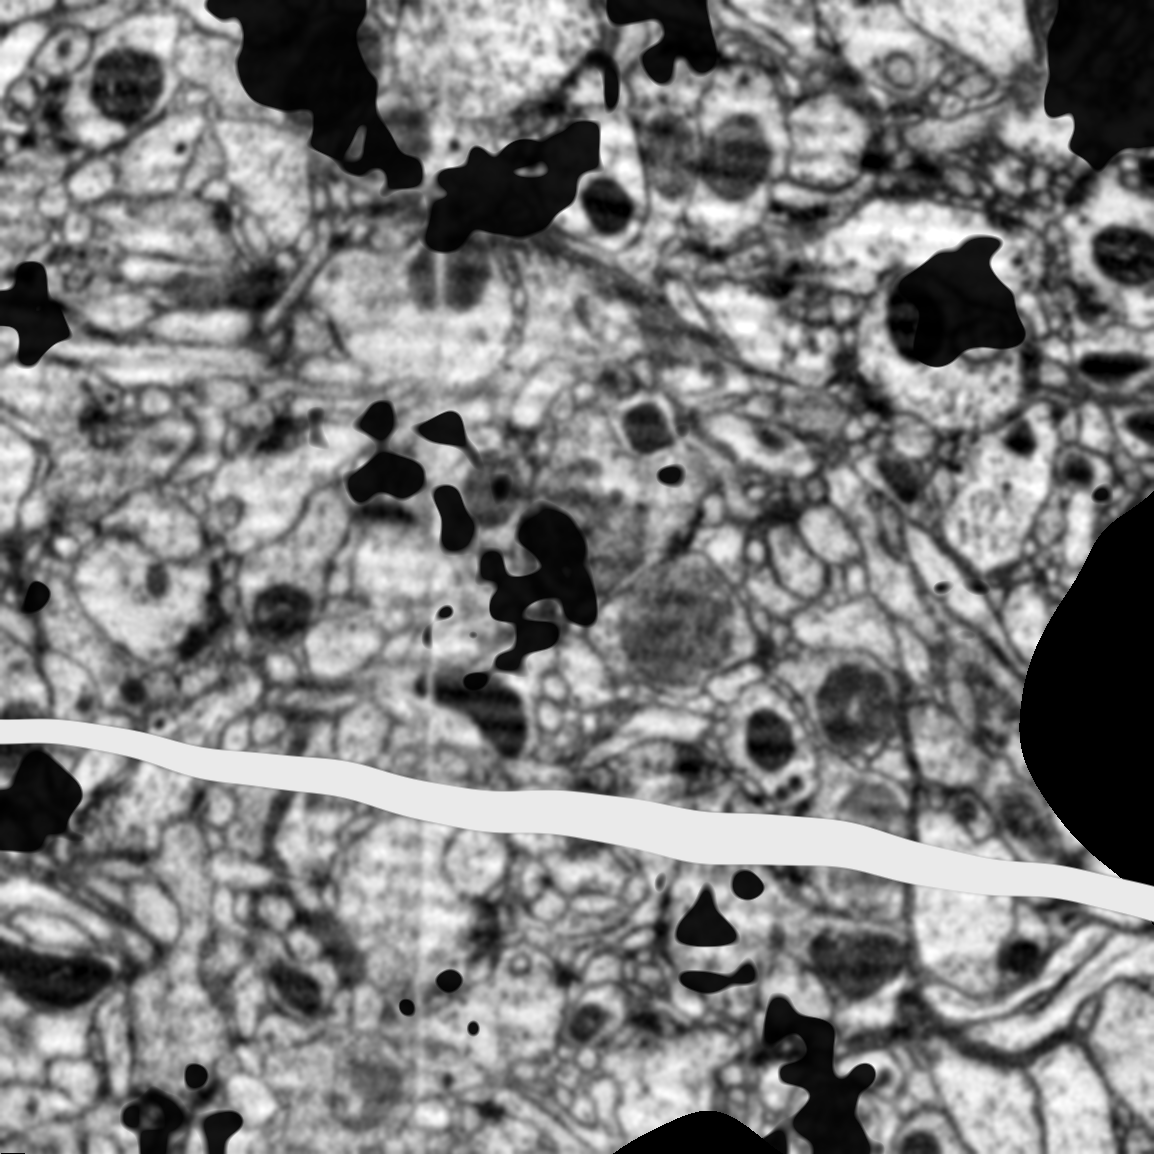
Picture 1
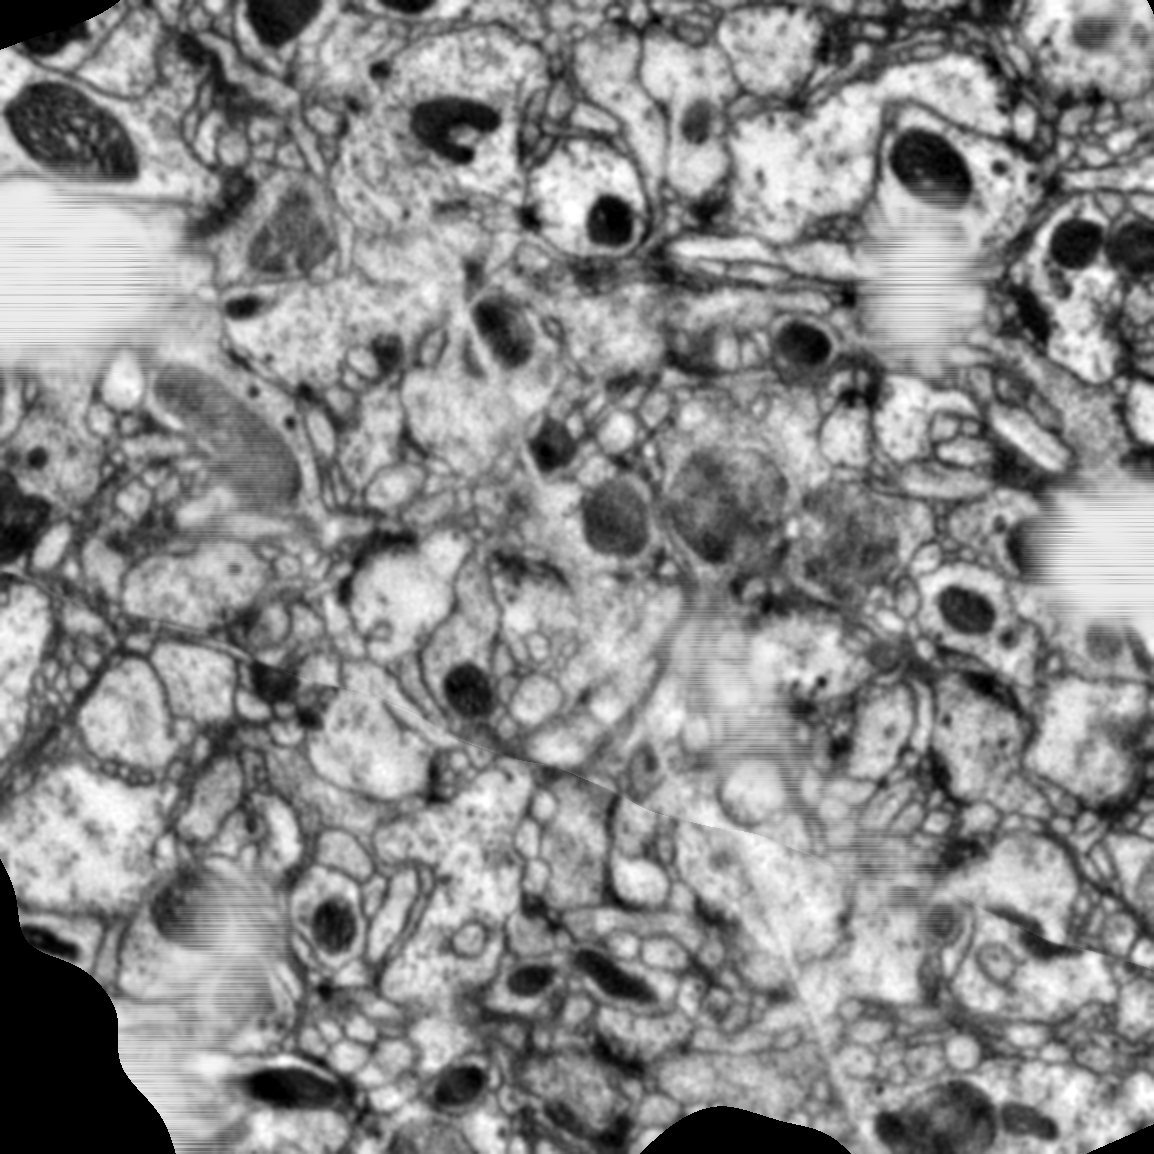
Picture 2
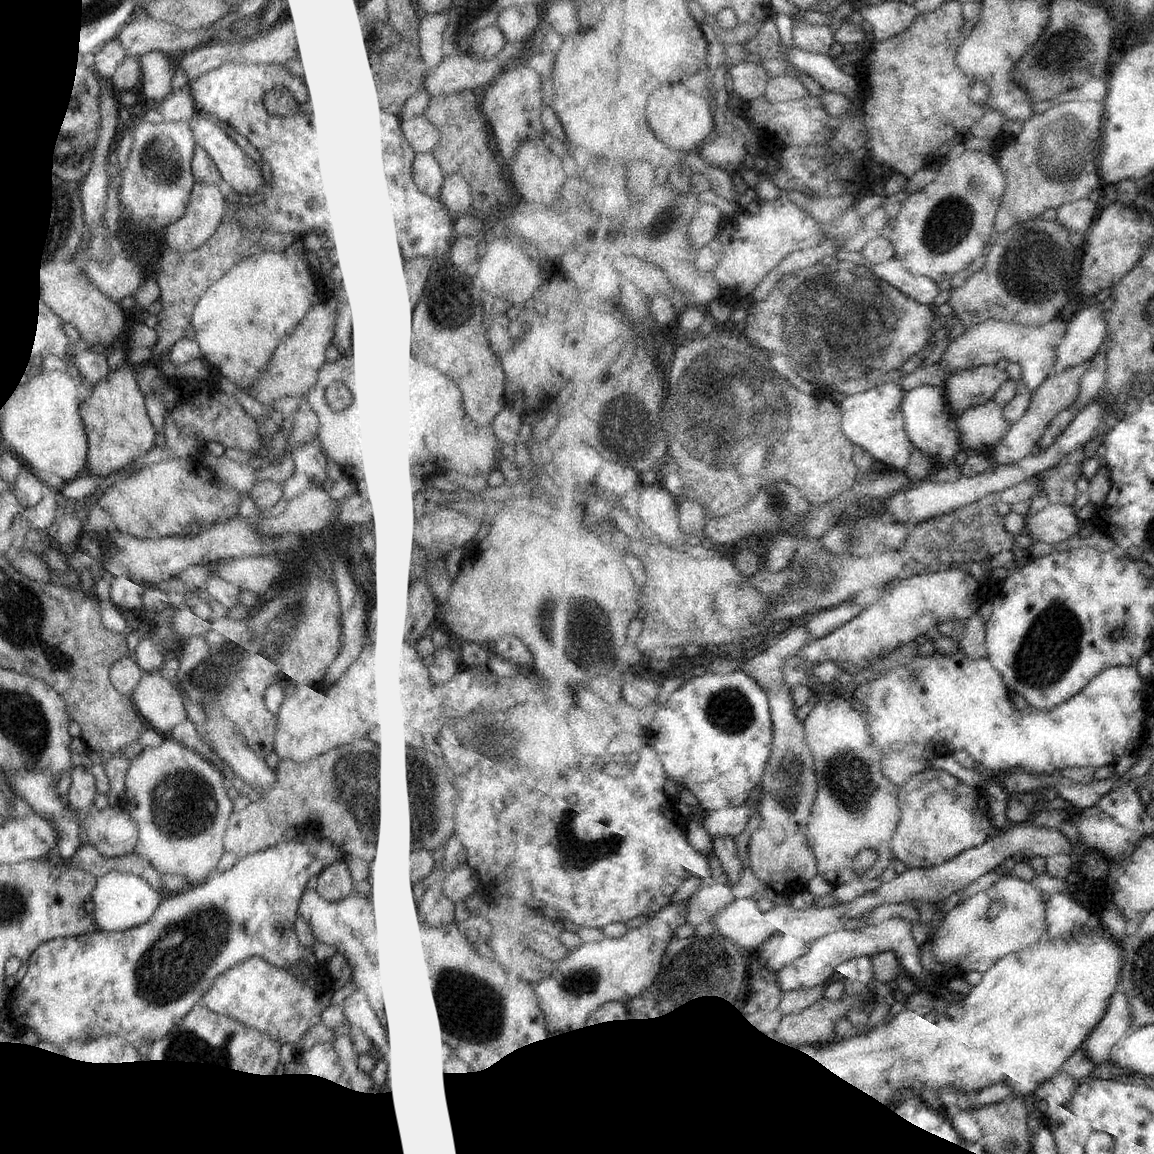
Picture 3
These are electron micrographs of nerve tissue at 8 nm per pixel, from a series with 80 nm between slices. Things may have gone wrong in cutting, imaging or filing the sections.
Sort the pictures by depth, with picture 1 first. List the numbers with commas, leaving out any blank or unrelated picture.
1, 3, 2

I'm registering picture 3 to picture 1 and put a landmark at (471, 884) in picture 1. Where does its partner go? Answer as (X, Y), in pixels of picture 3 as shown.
(668, 87)

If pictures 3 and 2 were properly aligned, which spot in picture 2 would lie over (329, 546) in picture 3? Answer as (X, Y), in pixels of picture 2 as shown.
(320, 494)

